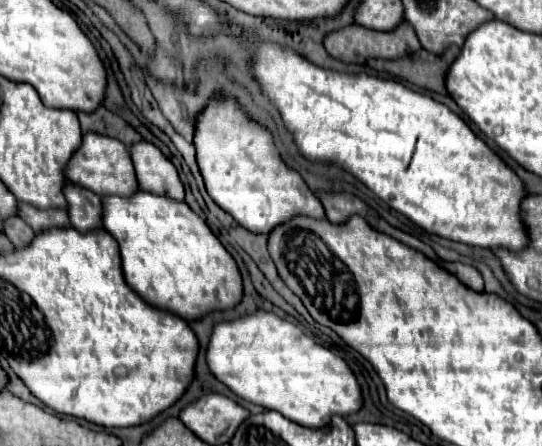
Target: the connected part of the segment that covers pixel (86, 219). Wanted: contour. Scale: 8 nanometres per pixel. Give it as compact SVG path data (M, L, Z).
M66 183L64 195L68 199L68 215L74 229L102 229L102 199L96 193Z

